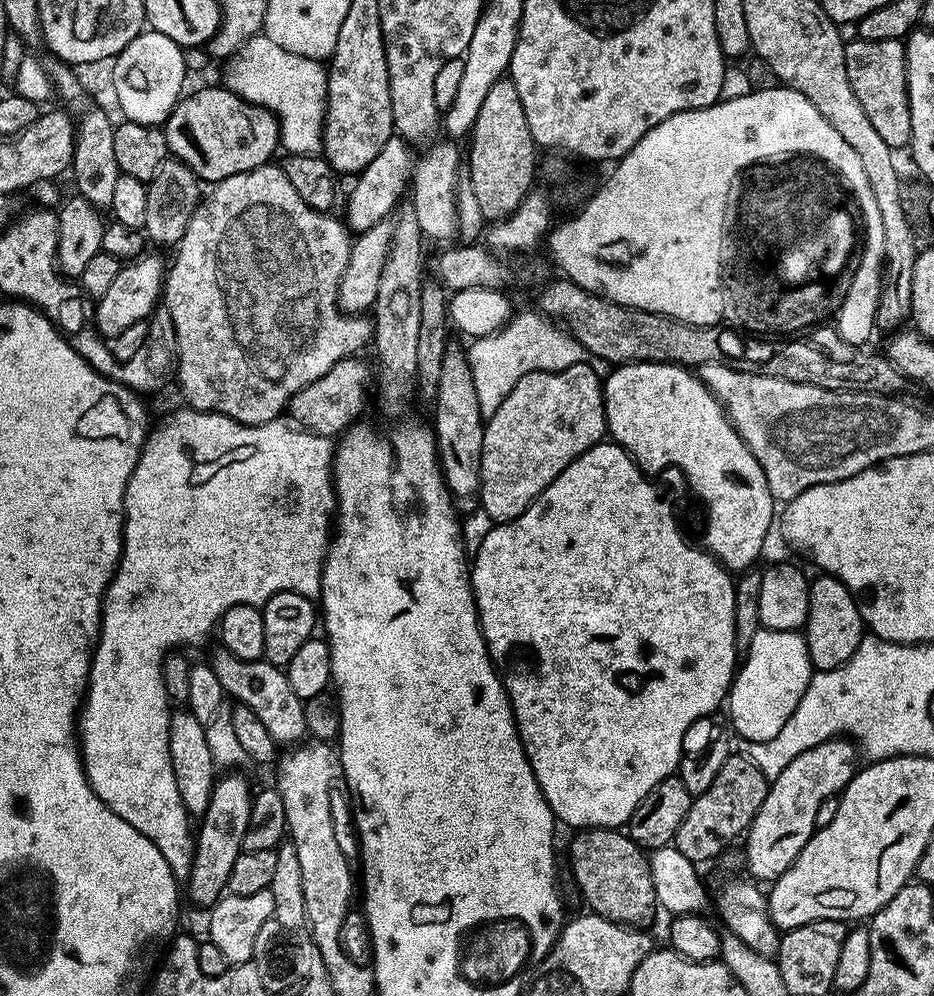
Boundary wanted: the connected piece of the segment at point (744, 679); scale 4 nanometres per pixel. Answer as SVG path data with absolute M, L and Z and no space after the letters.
M761 628L758 634L754 634L726 697L726 709L744 742L770 742L770 738L786 726L786 718L794 714L798 702L802 702L802 694L806 694L813 671L808 644L799 631Z

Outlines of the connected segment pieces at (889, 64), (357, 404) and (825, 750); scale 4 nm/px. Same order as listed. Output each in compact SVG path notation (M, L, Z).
M852 38L844 45L846 58L846 78L850 78L850 86L858 102L862 102L862 110L870 117L874 131L886 141L886 146L893 150L907 149L912 142L910 134L910 106L908 105L908 83L906 82L906 58L904 44L898 40L883 40L882 42L866 42L859 38Z
M354 355L346 356L338 362L334 362L334 366L330 370L326 370L326 374L322 374L322 378L318 378L318 382L310 382L310 386L306 386L302 390L298 390L298 394L294 394L294 398L289 402L286 409L287 415L292 415L293 418L291 417L291 419L305 432L313 432L319 436L336 438L347 432L361 417L359 414L364 408L364 399L368 396L368 379L371 376L373 379L374 376L373 369L371 372L367 362L360 359L359 355Z
M851 739L827 740L818 746L810 746L810 750L798 754L798 758L794 758L782 774L771 777L766 798L752 819L743 841L742 855L749 877L760 882L771 882L792 865L794 858L798 858L802 846L810 842L817 829L816 819L822 802L843 792L856 775L856 752L858 756L857 745Z

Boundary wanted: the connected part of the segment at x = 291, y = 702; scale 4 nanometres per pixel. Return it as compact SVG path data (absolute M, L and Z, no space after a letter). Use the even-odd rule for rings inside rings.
M223 646L217 647L217 652L210 657L210 663L214 674L218 674L218 682L222 682L222 690L229 697L235 698L239 703L250 706L262 726L274 738L277 745L292 746L303 741L306 736L306 714L304 713L304 701L294 694L290 686L290 678L287 671L281 665L271 664L266 659L243 660L234 658L230 650Z

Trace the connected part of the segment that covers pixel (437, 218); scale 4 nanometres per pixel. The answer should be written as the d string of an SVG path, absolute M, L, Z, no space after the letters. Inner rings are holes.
M443 138L432 144L412 166L410 181L410 207L418 218L421 236L432 240L448 240L457 235L458 206L456 205L456 187L462 179L462 152L455 148L453 141ZM432 239L432 240L431 240Z

